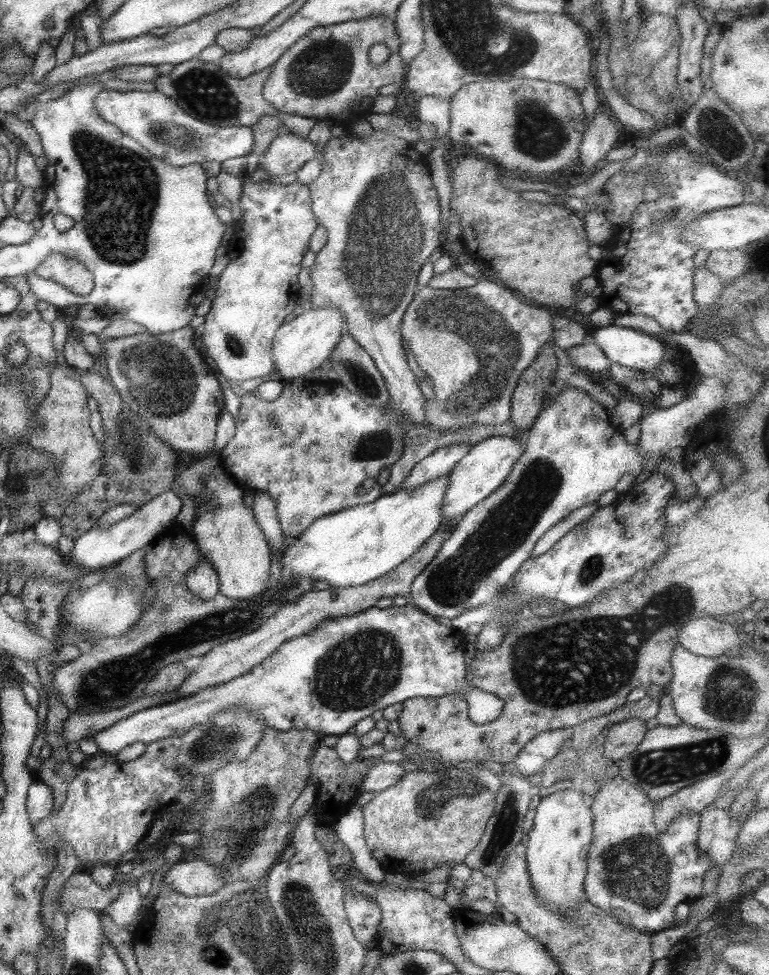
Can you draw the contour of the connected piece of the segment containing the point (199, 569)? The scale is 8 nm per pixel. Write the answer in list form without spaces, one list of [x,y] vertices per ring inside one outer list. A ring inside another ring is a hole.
[[[204,558],[185,575],[182,582],[193,596],[211,600],[218,593],[218,578],[213,567]]]

